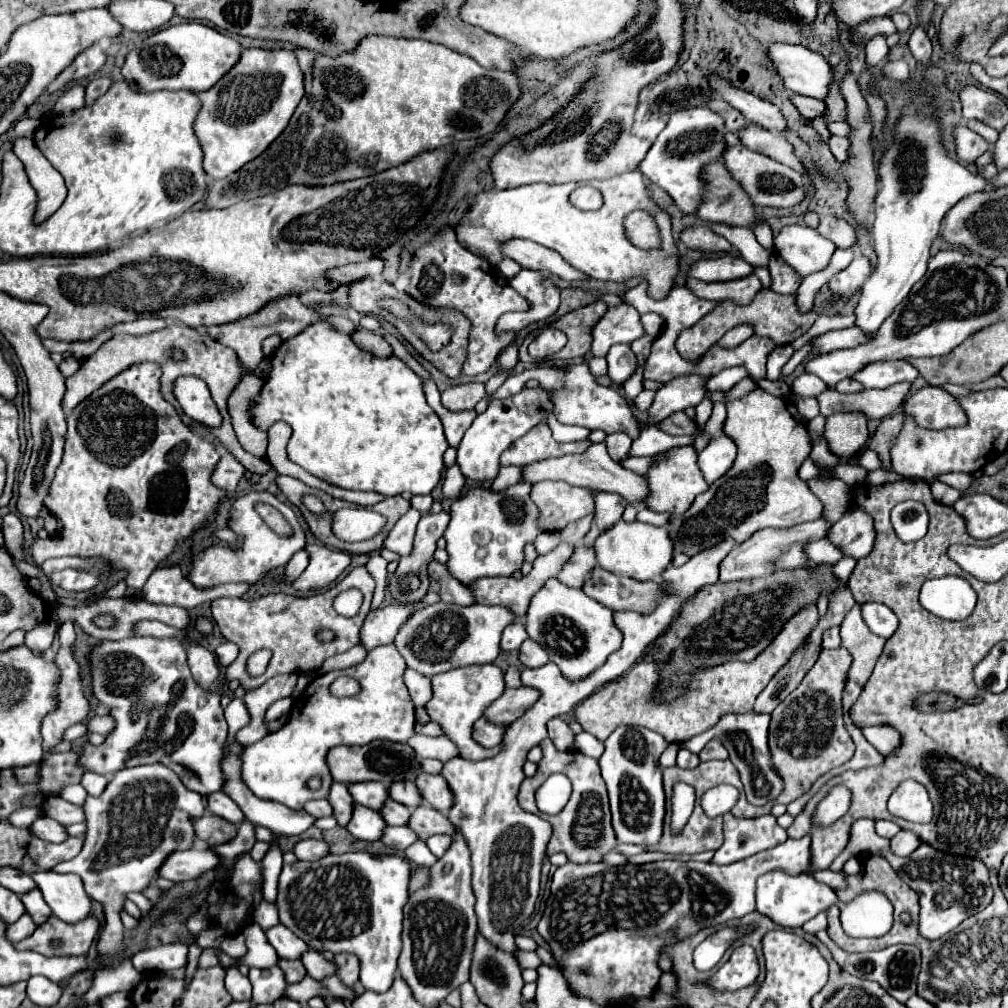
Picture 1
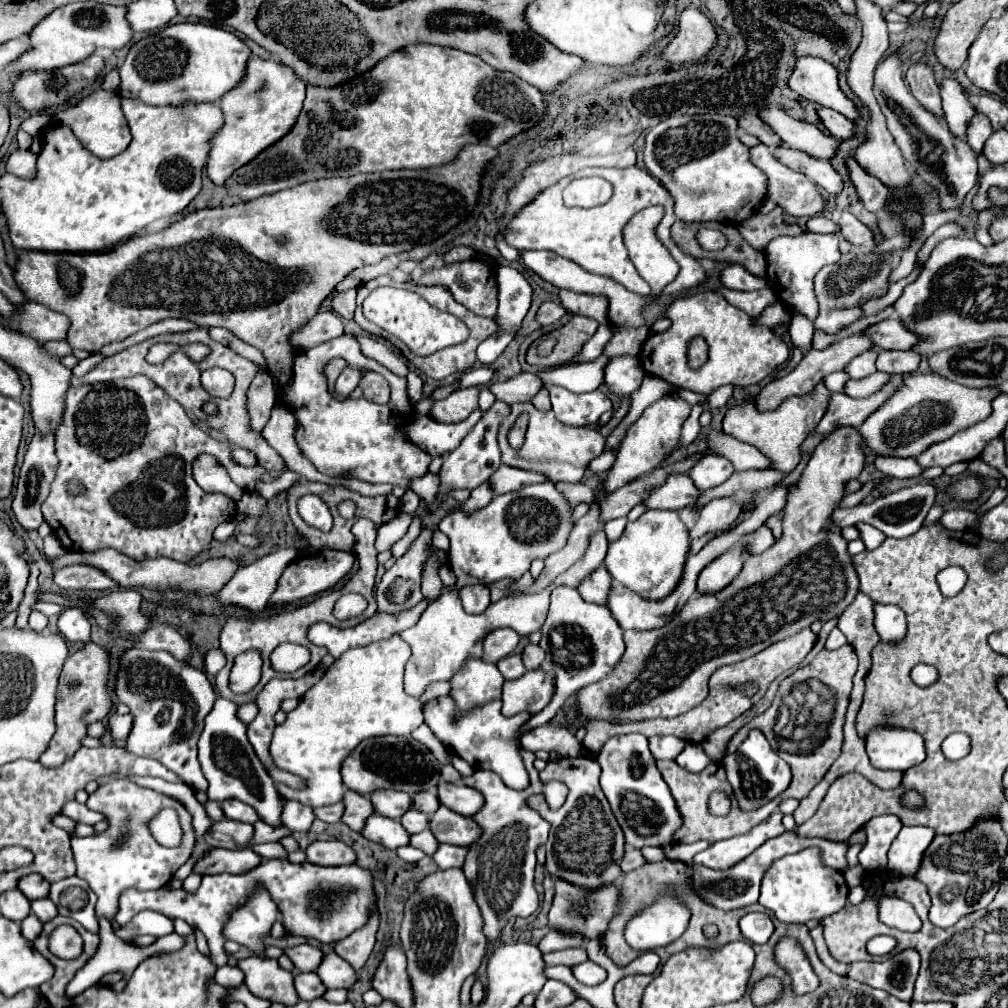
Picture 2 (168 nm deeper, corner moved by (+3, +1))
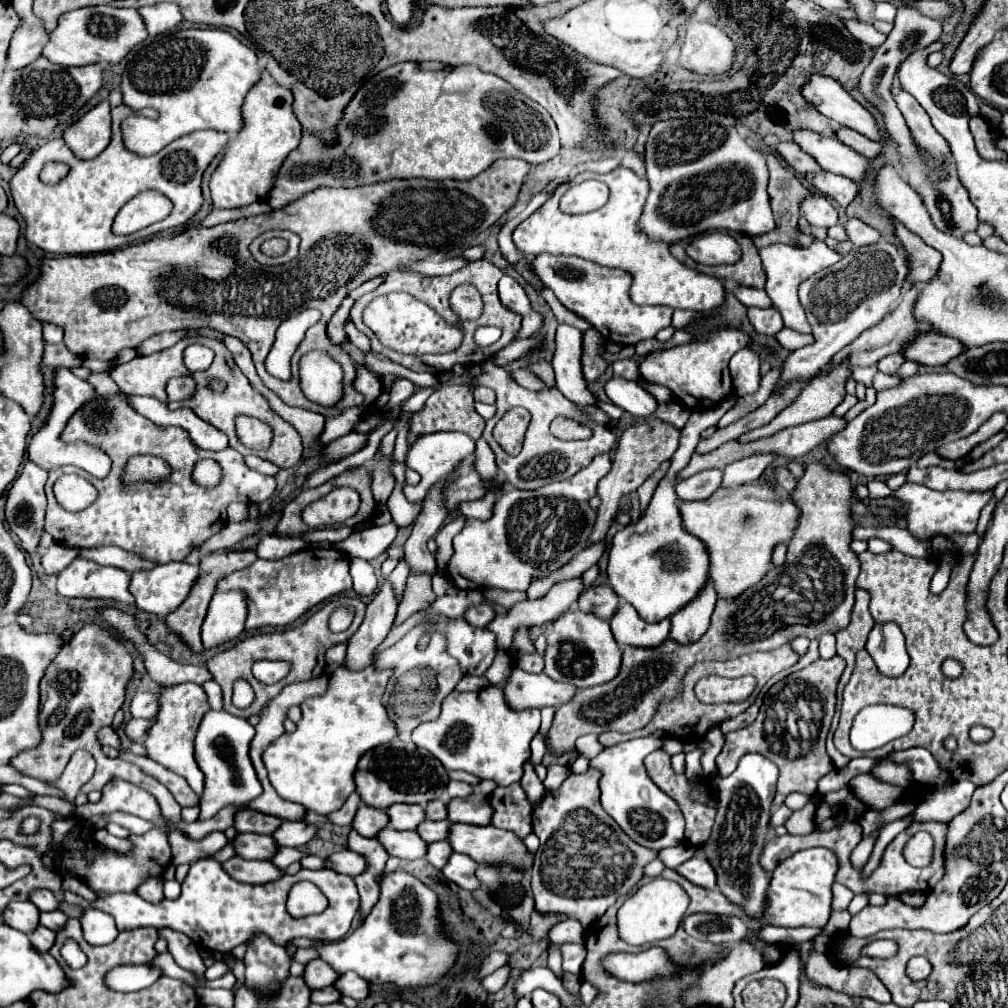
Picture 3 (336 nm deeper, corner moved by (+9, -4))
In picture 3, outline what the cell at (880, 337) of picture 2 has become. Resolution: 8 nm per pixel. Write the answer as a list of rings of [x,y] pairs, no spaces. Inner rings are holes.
[[[922,333],[922,337],[918,335],[914,343],[910,343],[904,349],[904,357],[918,361],[922,365],[946,365],[946,361],[952,361],[954,357],[962,355],[962,351],[966,351],[968,347],[962,345],[958,339],[954,337],[946,337],[946,335],[936,335],[936,333]]]

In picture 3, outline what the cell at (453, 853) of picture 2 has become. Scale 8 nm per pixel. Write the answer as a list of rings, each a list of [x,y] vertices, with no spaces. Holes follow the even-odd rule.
[[[454,853],[448,861],[448,865],[442,869],[442,873],[446,879],[454,881],[458,887],[468,889],[468,891],[476,891],[476,889],[480,889],[476,869],[478,869],[478,863],[474,863],[470,857]]]

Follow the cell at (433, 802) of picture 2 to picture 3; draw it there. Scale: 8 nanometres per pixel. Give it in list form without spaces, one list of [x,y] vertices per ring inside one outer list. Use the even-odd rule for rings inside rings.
[[[432,801],[426,807],[426,815],[428,819],[446,819],[448,817],[448,809],[444,801]]]

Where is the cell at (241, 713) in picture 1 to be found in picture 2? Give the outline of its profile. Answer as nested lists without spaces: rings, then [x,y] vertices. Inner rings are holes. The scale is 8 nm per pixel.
[[[254,702],[243,704],[238,708],[237,716],[246,724],[249,724],[258,714],[258,708]]]

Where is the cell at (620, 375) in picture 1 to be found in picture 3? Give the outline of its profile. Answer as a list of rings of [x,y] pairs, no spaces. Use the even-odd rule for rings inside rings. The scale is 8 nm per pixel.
[[[612,377],[606,383],[606,395],[614,405],[622,407],[634,417],[646,419],[652,417],[652,413],[658,409],[658,401],[638,381]]]

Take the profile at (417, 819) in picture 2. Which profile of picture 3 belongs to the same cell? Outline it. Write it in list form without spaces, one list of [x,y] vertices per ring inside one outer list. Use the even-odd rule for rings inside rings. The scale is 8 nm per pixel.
[[[426,821],[424,825],[418,827],[418,833],[422,833],[422,839],[428,843],[446,839],[450,833],[450,821]]]

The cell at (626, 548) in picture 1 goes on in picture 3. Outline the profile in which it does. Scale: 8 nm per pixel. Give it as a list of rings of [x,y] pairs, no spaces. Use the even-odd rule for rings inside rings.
[[[728,397],[720,405],[716,405],[716,409],[692,411],[688,423],[684,425],[684,429],[680,429],[680,445],[674,457],[670,459],[670,469],[666,471],[664,479],[658,483],[644,517],[638,523],[620,529],[612,539],[608,581],[612,589],[618,593],[618,597],[630,603],[646,623],[658,623],[666,617],[672,617],[678,609],[686,607],[702,591],[702,585],[706,585],[706,581],[710,579],[708,549],[706,545],[702,545],[702,541],[698,541],[698,537],[686,533],[686,529],[682,527],[682,515],[678,509],[678,495],[674,491],[674,485],[678,483],[678,473],[688,465],[694,453],[700,441],[700,433],[710,425],[716,425],[722,419],[722,415],[732,407],[732,403],[734,399]],[[674,551],[680,551],[680,555],[670,555],[670,557],[678,557],[682,563],[678,569],[666,571],[662,567],[666,559],[664,553],[674,553]]]

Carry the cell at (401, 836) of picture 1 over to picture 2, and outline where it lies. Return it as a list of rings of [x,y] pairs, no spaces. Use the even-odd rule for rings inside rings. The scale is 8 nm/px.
[[[422,830],[420,834],[412,834],[410,846],[414,846],[414,848],[420,848],[420,850],[424,850],[428,856],[432,856],[432,854],[436,852],[436,846],[438,846],[438,842],[436,842],[436,838],[434,838],[434,834],[432,834],[430,830]]]

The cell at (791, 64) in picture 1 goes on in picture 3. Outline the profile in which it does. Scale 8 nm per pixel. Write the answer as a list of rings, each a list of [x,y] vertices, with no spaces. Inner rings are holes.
[[[824,75],[810,77],[810,81],[804,85],[802,95],[828,119],[862,133],[868,139],[882,141],[882,133],[878,129],[874,115],[868,109],[864,109],[832,77],[824,77]]]

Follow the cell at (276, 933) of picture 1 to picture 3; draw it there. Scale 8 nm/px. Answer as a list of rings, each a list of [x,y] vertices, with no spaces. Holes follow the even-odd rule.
[[[314,959],[306,965],[304,981],[308,987],[316,987],[316,989],[330,987],[334,985],[336,979],[338,979],[338,973],[334,973],[334,969],[330,969],[330,965],[326,965],[326,961],[322,959]]]

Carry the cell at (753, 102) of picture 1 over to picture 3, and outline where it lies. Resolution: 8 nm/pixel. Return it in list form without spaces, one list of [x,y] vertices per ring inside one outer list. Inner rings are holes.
[[[794,131],[792,137],[808,155],[812,155],[822,165],[822,169],[830,173],[860,183],[870,169],[870,161],[864,155],[850,149],[836,137],[822,137],[814,131]]]

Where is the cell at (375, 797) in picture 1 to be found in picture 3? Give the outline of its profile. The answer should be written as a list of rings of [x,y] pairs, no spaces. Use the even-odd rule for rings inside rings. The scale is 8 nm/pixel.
[[[392,805],[386,809],[390,817],[390,827],[392,829],[410,829],[416,831],[422,821],[426,821],[426,813],[422,805]]]

